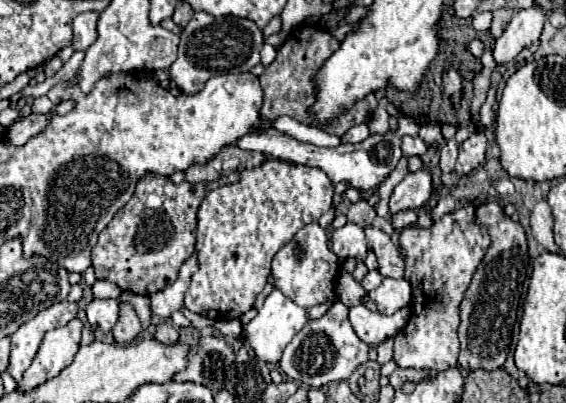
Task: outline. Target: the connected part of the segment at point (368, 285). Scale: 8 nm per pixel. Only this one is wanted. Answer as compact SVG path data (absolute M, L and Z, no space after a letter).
M373 269L373 271L369 271L369 273L365 275L365 279L361 281L361 285L363 285L367 291L371 291L371 289L379 287L381 281L383 281L383 275L379 273L379 269Z

